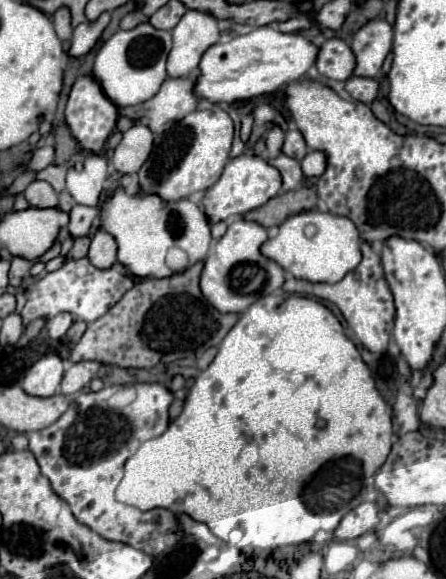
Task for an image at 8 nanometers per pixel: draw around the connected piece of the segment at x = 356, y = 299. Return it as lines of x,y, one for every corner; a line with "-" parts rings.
366,241
360,245
360,249
364,255
362,263
354,271
350,271
340,283
334,283
334,285
308,283
308,281
288,277
286,283
282,285
282,291
284,293
298,293
298,295
312,295
312,297
334,303
340,309
340,313
344,315
344,319
350,325
352,333
356,335
358,343
362,343
368,351
384,351
388,345
388,339
390,339
392,325
394,325
394,301
392,301
392,293
388,289
388,283
384,279
380,255
376,255

